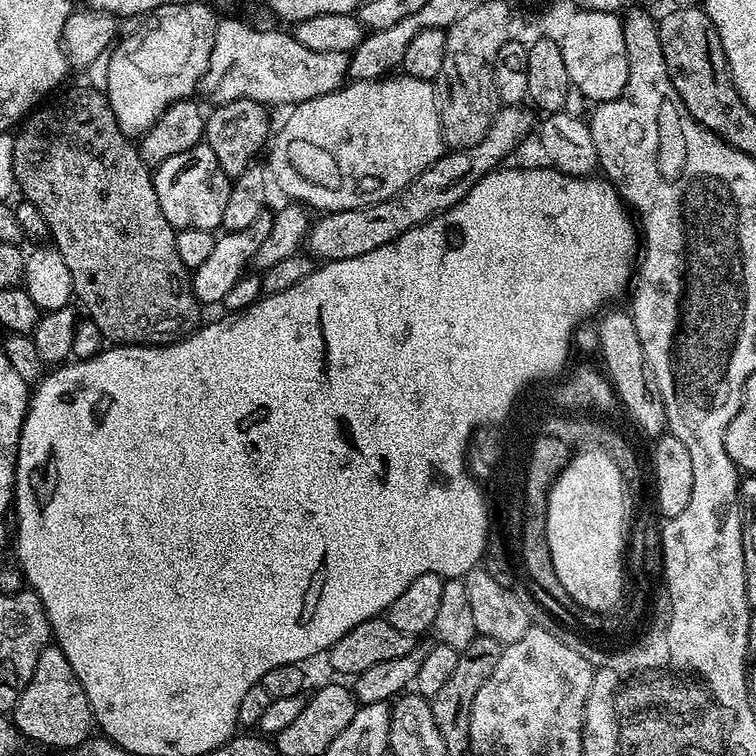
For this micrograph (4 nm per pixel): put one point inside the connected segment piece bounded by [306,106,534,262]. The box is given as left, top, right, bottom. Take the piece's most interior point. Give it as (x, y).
(338, 235)

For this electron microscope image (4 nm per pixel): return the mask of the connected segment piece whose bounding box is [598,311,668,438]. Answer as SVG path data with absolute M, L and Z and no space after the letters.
M605 311L599 317L598 329L600 331L600 350L599 359L604 359L602 363L603 371L609 380L612 381L612 389L616 392L617 401L628 411L628 416L651 438L659 438L665 435L668 419L666 418L666 410L662 402L662 394L658 390L658 382L654 378L654 370L650 370L650 362L646 362L646 354L642 350L642 342L638 338L638 330L634 330L634 322L631 315L627 311L624 312L608 312Z

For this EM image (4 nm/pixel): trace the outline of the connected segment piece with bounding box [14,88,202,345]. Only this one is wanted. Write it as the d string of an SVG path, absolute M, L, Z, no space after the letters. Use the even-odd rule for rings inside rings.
M72 88L65 96L57 95L53 104L45 103L37 107L19 125L14 136L14 178L16 188L30 203L36 207L38 215L44 219L48 232L52 235L51 243L62 254L66 266L70 270L72 290L75 299L80 300L79 307L85 308L87 319L102 330L105 341L113 345L118 344L173 344L175 340L185 340L192 335L197 328L201 327L200 311L202 305L192 293L192 278L190 269L178 258L178 242L176 241L177 229L166 222L166 214L162 214L162 206L158 206L158 194L152 181L153 173L144 162L140 149L134 143L133 137L124 133L122 126L118 124L118 118L114 118L114 110L110 106L107 95L96 88Z

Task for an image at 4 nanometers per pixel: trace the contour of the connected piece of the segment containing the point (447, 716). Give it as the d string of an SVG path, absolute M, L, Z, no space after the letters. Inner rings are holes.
M477 634L470 646L459 649L460 657L452 677L438 690L438 694L430 697L434 722L438 722L438 734L442 734L442 742L450 750L456 748L460 752L469 751L471 707L474 706L474 698L482 684L490 674L494 674L494 666L498 666L498 658L502 658L504 645L494 638L486 638Z

